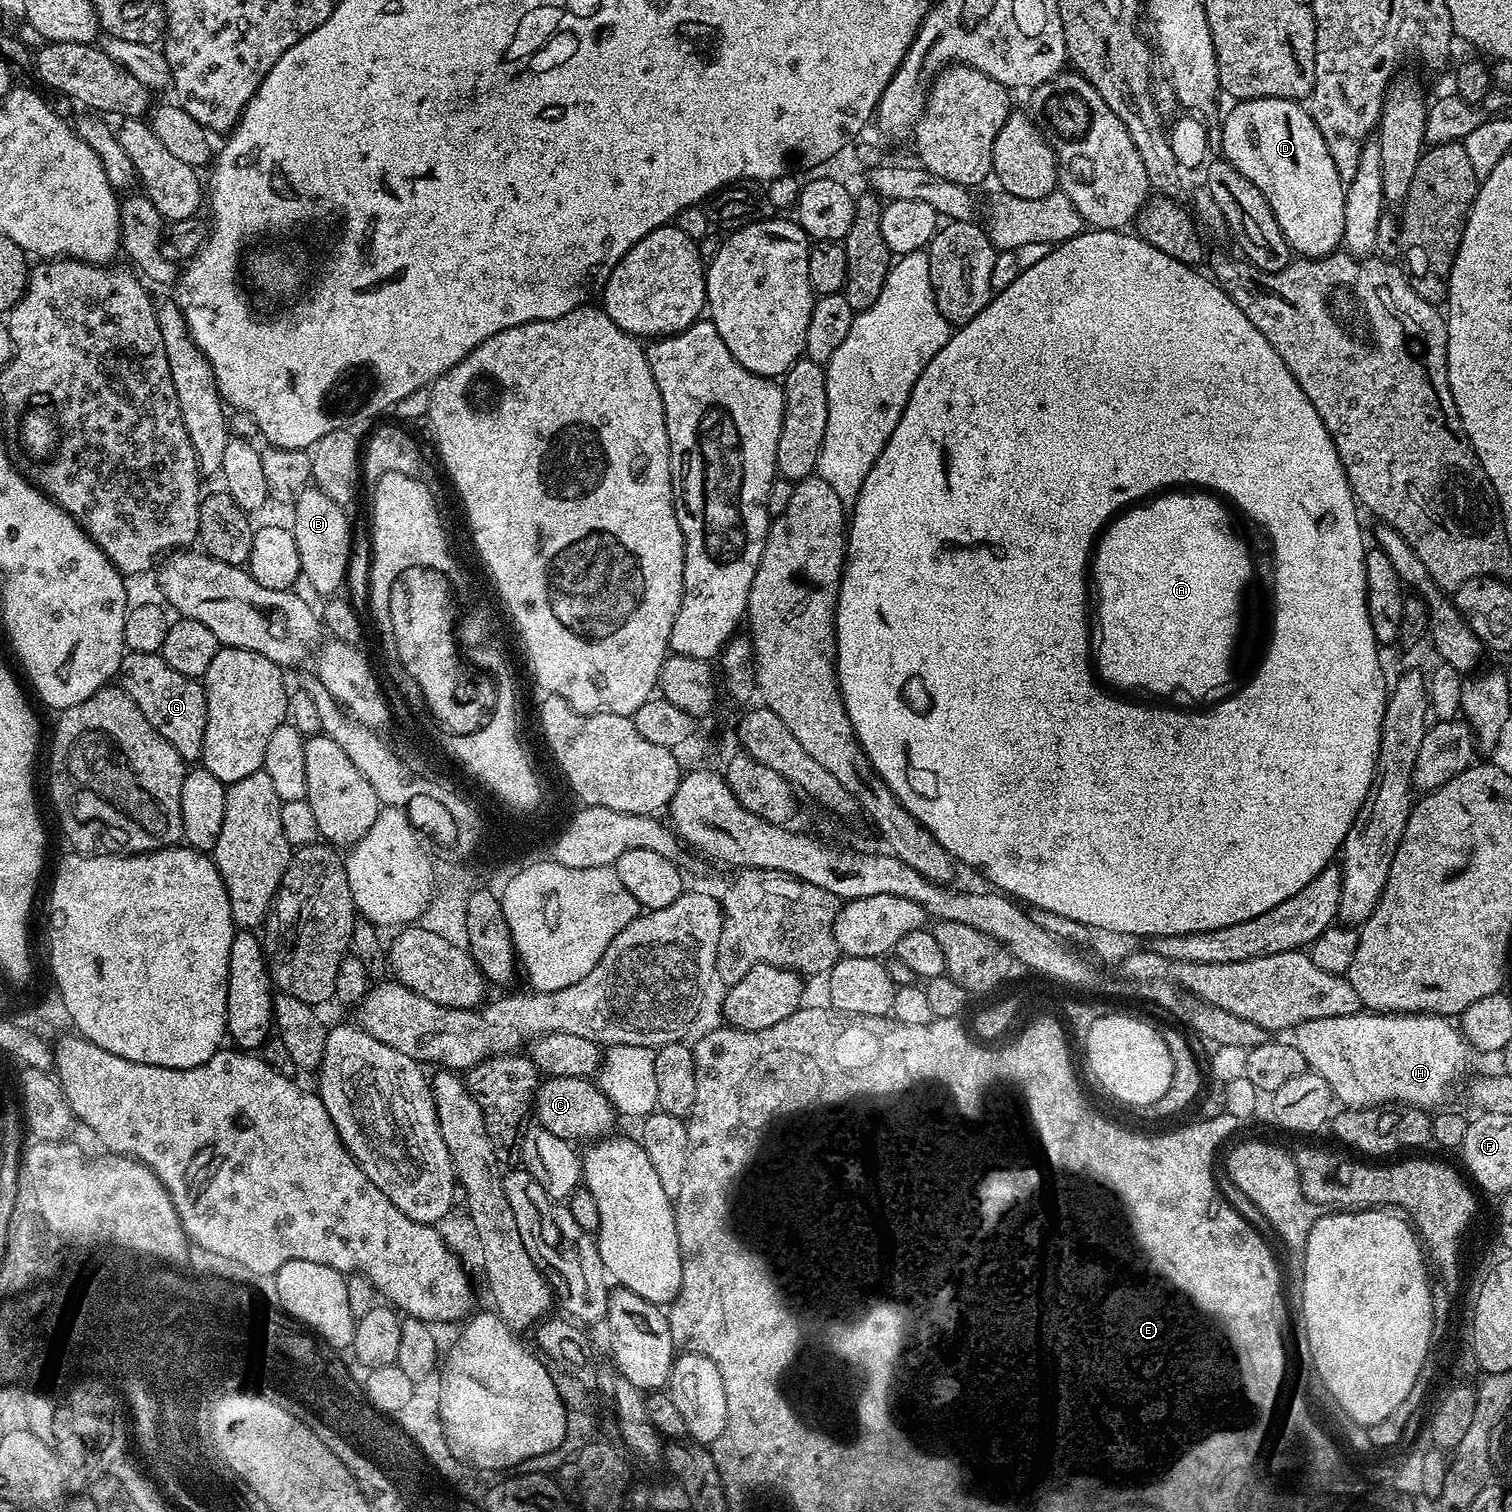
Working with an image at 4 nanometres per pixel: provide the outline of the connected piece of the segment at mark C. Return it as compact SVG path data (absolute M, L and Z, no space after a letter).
M549 1076L537 1087L534 1101L534 1120L539 1127L545 1128L550 1134L563 1140L595 1142L607 1137L615 1129L612 1127L618 1120L618 1113L606 1094L600 1092L600 1089L591 1079Z

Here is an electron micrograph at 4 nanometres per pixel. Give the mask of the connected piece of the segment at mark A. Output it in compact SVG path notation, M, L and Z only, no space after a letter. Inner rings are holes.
M1172 480L1172 484L1166 485L1165 488L1159 488L1158 490L1148 488L1148 492L1142 493L1140 500L1126 502L1126 504L1116 504L1116 508L1112 508L1112 512L1108 512L1108 516L1104 516L1104 520L1100 520L1100 528L1096 528L1096 532L1092 532L1092 540L1088 540L1088 553L1084 555L1084 573L1082 573L1084 636L1104 636L1104 646L1102 646L1102 654L1100 654L1100 664L1102 664L1104 674L1116 684L1140 686L1135 693L1137 697L1147 698L1152 702L1163 702L1168 706L1211 706L1227 700L1234 690L1232 664L1236 646L1238 640L1242 639L1252 628L1252 618L1246 614L1240 614L1240 596L1252 596L1252 592L1256 592L1256 584L1248 584L1248 560L1244 560L1244 520L1232 520L1232 500L1236 500L1236 496L1232 496L1232 492L1224 492L1224 488L1212 488L1212 484L1200 484L1200 480Z

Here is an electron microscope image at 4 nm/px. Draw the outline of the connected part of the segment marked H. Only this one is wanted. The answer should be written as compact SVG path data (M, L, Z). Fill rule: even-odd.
M1361 1010L1352 1016L1339 1016L1338 1018L1314 1018L1304 1020L1294 1029L1294 1043L1298 1050L1302 1050L1302 1058L1306 1058L1309 1069L1320 1073L1322 1078L1330 1086L1333 1097L1337 1101L1341 1100L1344 1108L1372 1108L1375 1104L1414 1104L1417 1108L1425 1110L1436 1110L1448 1096L1448 1091L1452 1088L1452 1083L1460 1076L1460 1071L1468 1064L1470 1049L1467 1040L1464 1039L1463 1032L1451 1019L1442 1016L1430 1016L1427 1014L1377 1014L1367 1010Z

